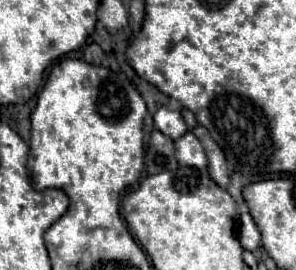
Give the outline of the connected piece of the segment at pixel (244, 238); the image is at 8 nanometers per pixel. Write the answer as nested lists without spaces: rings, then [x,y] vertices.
[[[245,212],[241,214],[241,232],[239,232],[239,240],[241,240],[241,246],[247,248],[247,250],[255,250],[261,242],[261,234],[259,234],[259,228],[257,224],[253,222],[251,214]]]

